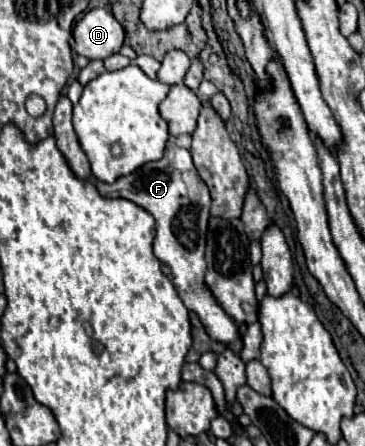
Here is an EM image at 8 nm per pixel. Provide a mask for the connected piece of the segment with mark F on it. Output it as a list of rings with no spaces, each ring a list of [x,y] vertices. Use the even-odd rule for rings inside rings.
[[[168,142],[166,152],[160,160],[148,162],[136,172],[118,178],[112,184],[96,182],[96,186],[102,196],[132,200],[154,216],[156,228],[158,228],[158,234],[154,236],[154,244],[152,244],[154,256],[172,270],[172,282],[178,290],[178,296],[182,298],[188,310],[198,314],[206,334],[212,340],[228,346],[234,354],[240,354],[242,336],[238,332],[238,324],[222,310],[222,306],[216,302],[214,294],[210,292],[204,280],[206,276],[204,250],[206,250],[206,232],[208,232],[208,220],[210,220],[210,192],[204,180],[200,178],[200,174],[196,172],[190,152],[186,148],[176,146],[174,142]],[[186,172],[190,172],[190,216],[188,216]]]

